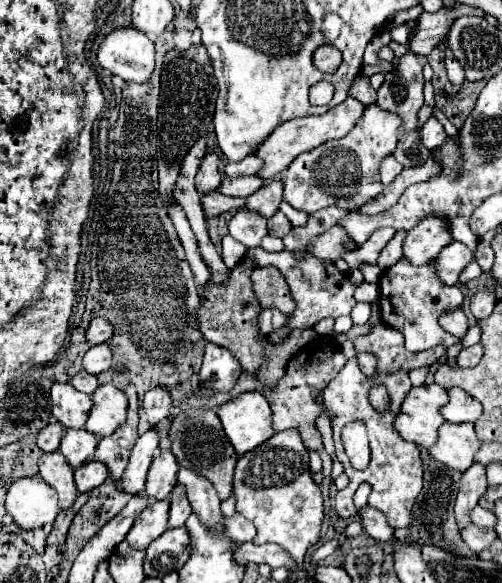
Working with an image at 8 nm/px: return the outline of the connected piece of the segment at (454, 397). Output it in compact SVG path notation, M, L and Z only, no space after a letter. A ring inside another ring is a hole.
M451 387L449 403L441 409L441 413L449 423L477 423L481 415L481 403L471 393L465 393L465 389Z

